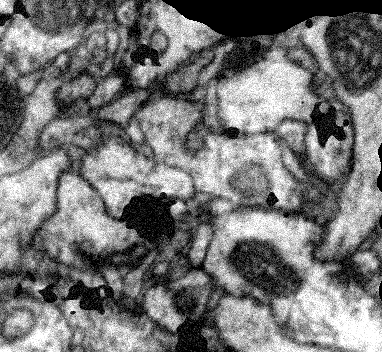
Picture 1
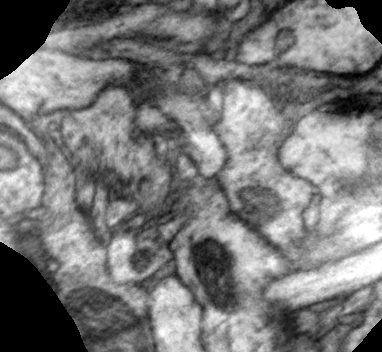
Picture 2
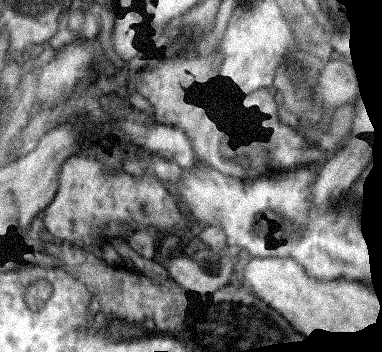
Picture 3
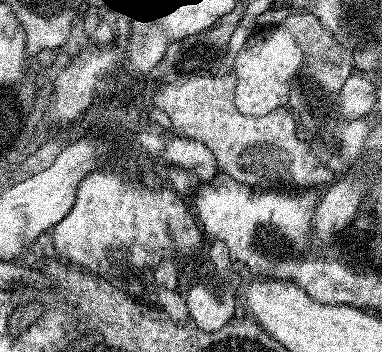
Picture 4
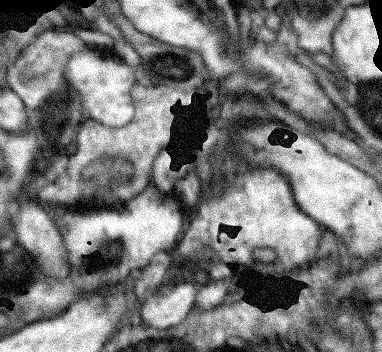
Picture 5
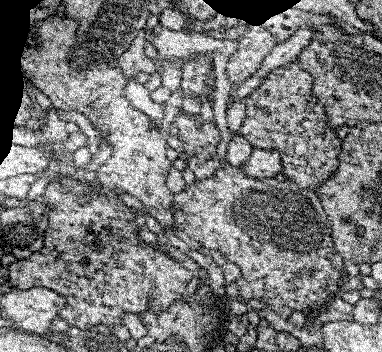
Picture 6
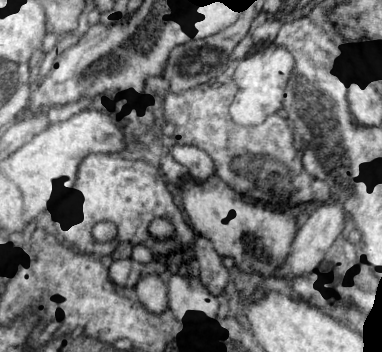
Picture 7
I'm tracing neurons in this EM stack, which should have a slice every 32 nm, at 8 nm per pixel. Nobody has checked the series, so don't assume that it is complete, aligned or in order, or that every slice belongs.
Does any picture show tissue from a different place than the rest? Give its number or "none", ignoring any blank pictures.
6

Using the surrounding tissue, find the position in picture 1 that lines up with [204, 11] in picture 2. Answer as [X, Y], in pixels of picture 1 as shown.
[83, 64]

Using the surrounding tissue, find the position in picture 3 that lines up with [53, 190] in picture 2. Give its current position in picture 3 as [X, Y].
[87, 276]

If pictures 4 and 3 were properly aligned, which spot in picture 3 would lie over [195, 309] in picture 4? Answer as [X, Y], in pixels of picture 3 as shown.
[180, 278]

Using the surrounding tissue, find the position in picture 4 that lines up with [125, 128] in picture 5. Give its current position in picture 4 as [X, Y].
[244, 119]

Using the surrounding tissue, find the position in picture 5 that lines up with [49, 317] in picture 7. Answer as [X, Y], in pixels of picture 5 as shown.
[318, 345]

